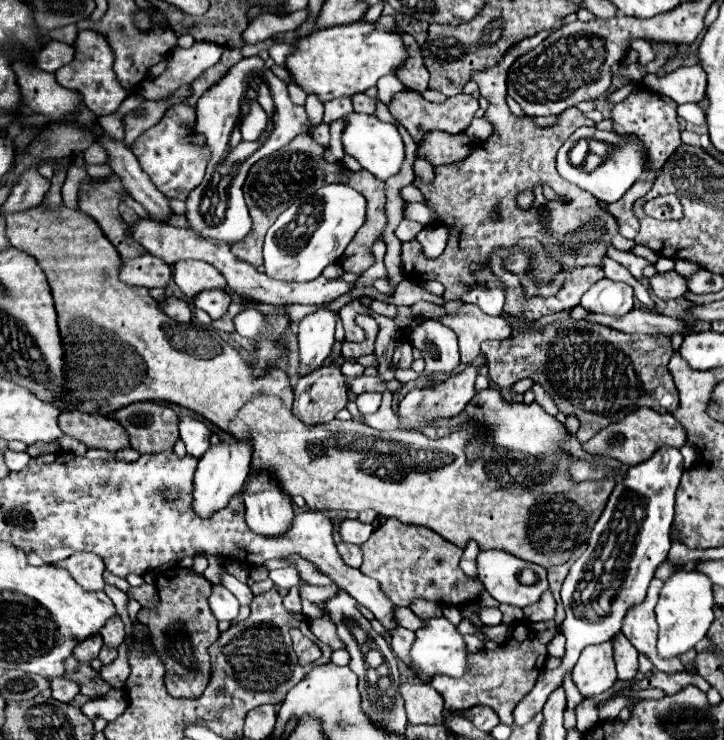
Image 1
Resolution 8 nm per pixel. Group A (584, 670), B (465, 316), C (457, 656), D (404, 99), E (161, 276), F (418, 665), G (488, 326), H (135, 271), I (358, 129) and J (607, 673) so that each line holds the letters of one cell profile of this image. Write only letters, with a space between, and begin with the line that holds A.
A J
B G
C F
D
E H
I

